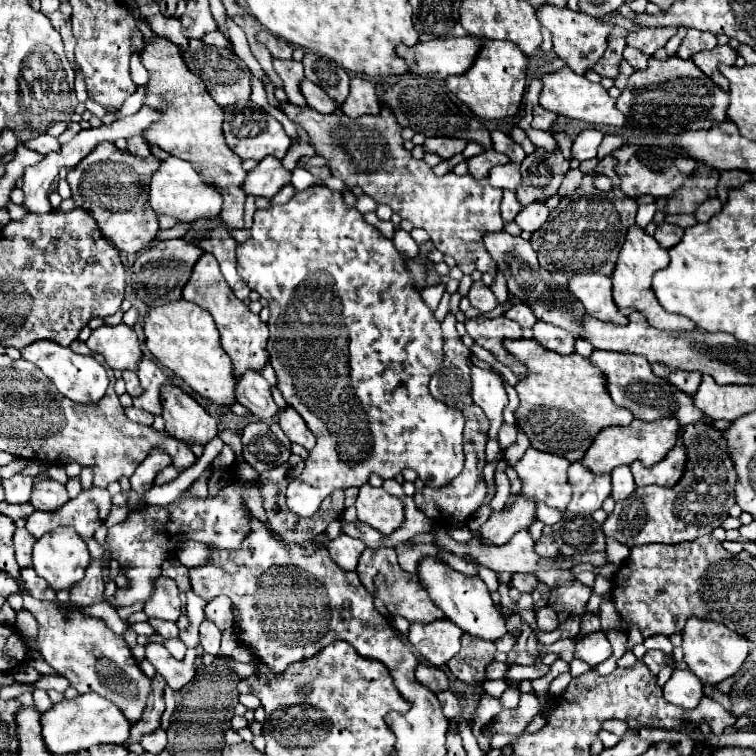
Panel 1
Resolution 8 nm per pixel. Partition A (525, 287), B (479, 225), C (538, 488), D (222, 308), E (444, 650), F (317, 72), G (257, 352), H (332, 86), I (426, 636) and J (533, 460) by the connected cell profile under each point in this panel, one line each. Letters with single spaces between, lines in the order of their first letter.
A
B
C J
D G
E I
F H

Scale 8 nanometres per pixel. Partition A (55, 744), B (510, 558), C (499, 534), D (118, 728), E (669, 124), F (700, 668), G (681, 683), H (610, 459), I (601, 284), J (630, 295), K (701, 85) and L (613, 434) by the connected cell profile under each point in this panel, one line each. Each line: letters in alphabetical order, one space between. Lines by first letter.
A D
B
C
E K
F
G
H L
I
J

